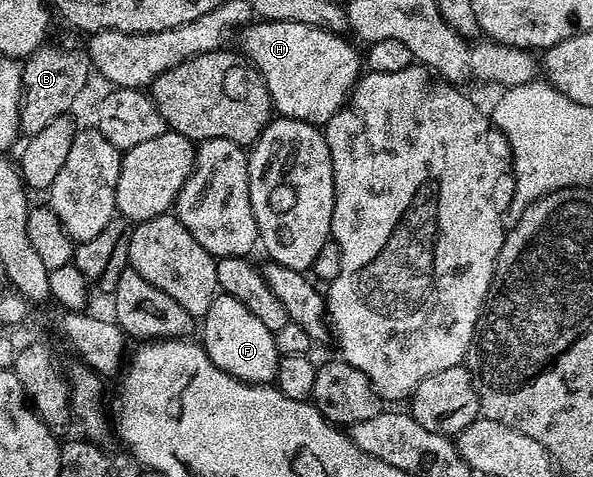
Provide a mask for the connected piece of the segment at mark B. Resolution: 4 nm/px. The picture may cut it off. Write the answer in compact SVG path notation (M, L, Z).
M52 43L38 47L22 63L22 107L19 130L29 137L44 129L49 122L69 114L91 73L89 55L83 50L76 51Z

